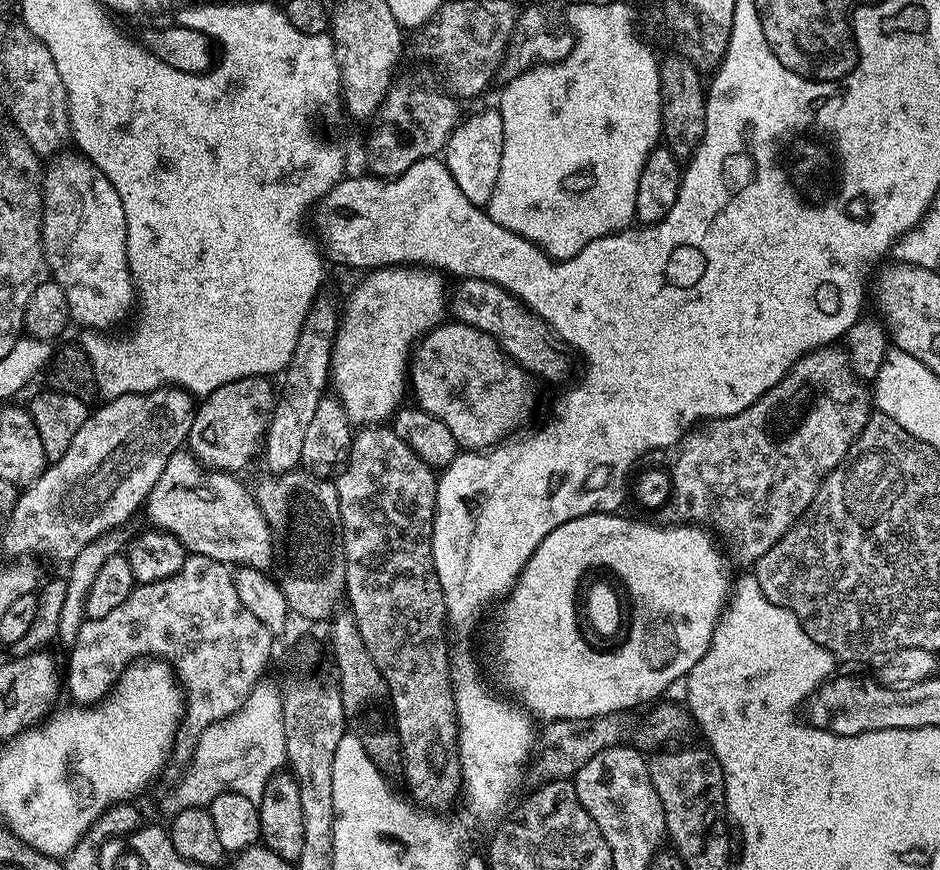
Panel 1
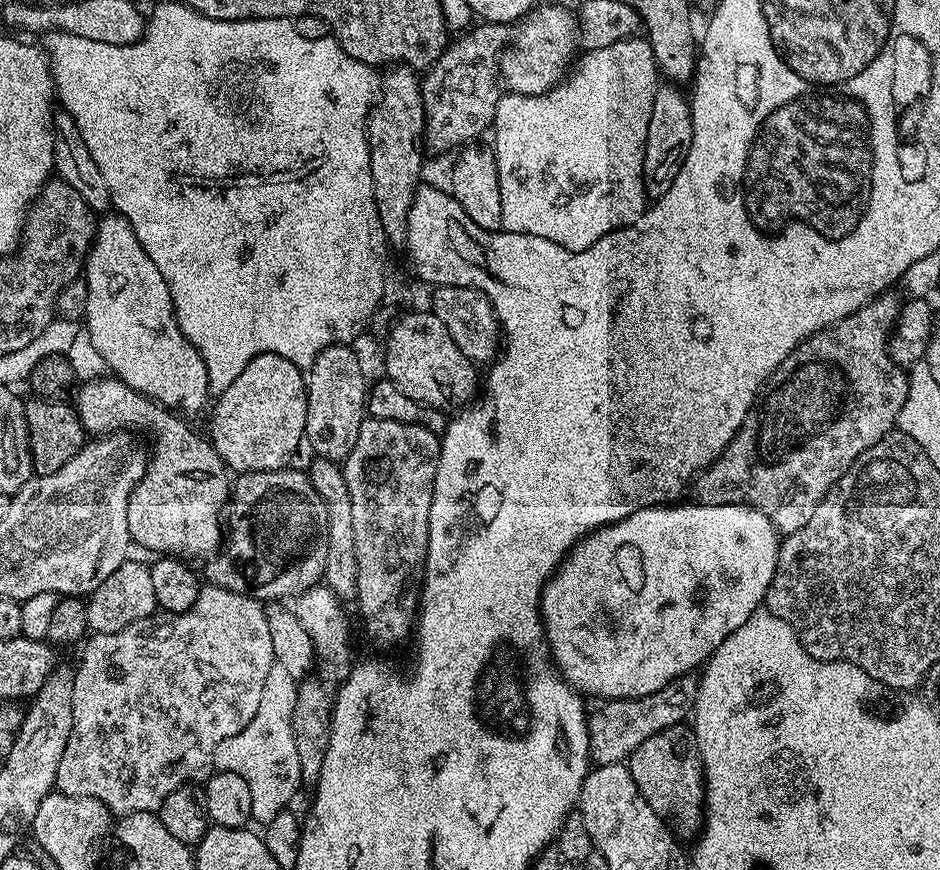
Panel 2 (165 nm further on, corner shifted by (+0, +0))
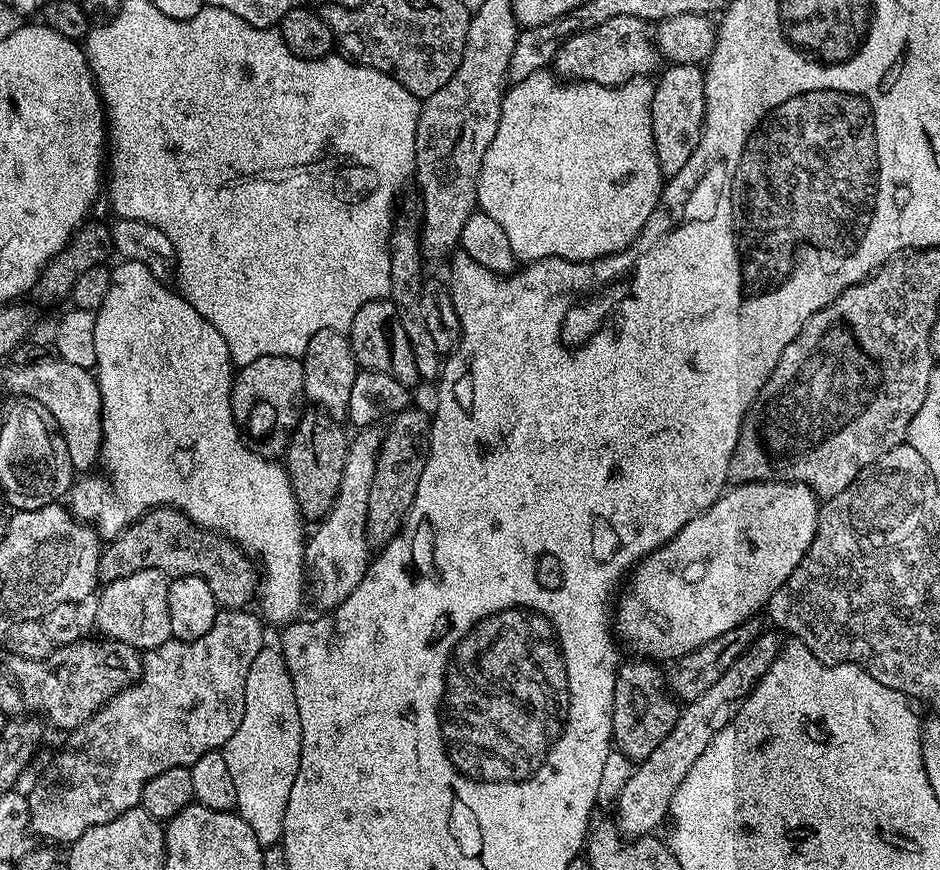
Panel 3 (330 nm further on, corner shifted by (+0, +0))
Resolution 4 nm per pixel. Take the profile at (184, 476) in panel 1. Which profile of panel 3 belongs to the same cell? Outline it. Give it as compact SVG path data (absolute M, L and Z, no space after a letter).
M59 358L52 360L36 360L33 364L24 364L21 368L12 368L8 372L8 388L13 392L13 397L24 397L50 410L62 438L66 442L66 450L70 450L70 462L73 469L88 470L92 463L97 463L100 455L100 411L102 410L102 398L100 388L96 384L96 377L91 371L82 366L73 366Z

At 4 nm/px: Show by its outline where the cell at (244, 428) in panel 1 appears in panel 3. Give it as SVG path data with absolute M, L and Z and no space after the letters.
M263 356L235 373L232 413L249 445L261 456L276 458L287 449L305 404L304 365L295 356Z

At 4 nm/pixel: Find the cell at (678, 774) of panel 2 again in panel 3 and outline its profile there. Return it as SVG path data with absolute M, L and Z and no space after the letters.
M647 658L635 659L625 664L623 661L616 670L612 738L621 754L628 757L629 761L639 762L654 754L654 746L658 746L658 742L670 734L674 722L680 717L680 708L666 691L666 676L661 665Z

